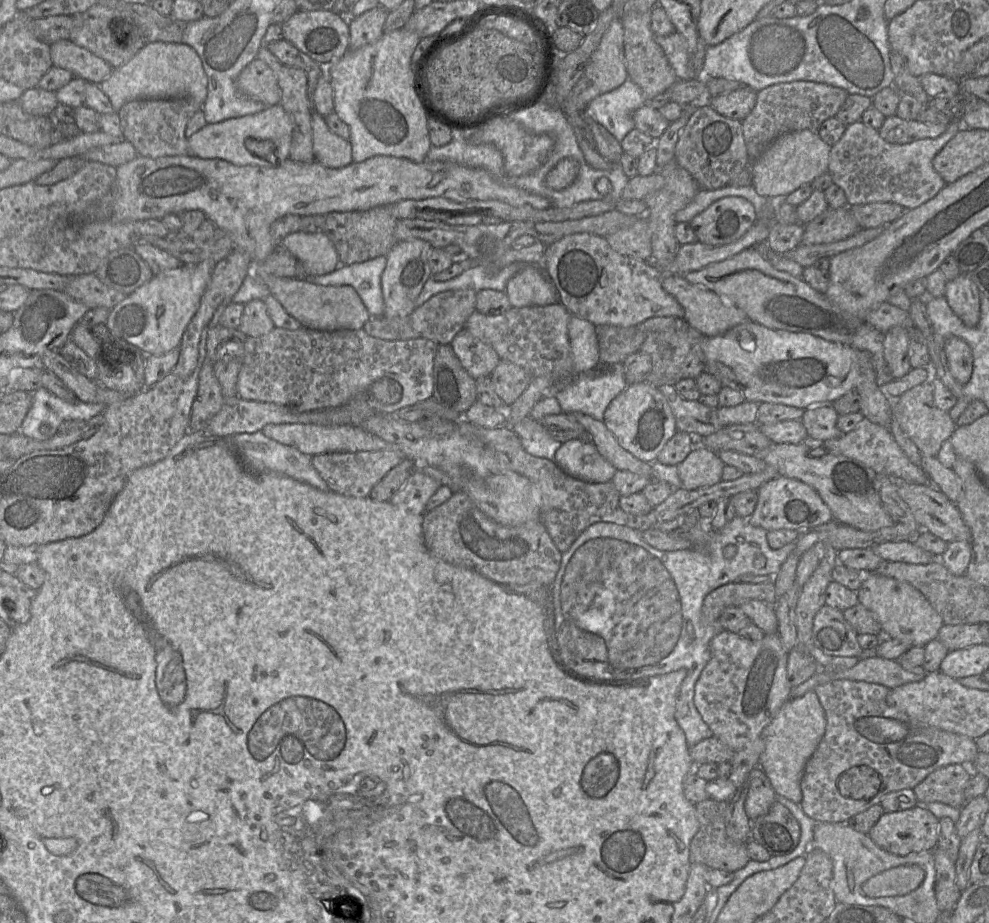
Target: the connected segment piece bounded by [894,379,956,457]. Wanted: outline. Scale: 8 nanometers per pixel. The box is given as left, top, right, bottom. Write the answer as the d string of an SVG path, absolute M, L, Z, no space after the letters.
M930 379L899 396L894 406L894 418L923 456L936 457L942 444L953 434L956 425L948 412L935 405L932 382Z

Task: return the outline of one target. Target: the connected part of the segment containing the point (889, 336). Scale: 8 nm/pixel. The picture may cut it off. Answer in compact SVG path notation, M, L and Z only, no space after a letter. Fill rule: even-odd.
M894 327L885 333L883 356L892 379L899 379L912 369L908 355L910 339L910 331L902 327Z

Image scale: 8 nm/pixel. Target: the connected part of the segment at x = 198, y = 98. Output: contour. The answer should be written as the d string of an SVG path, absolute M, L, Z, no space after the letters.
M150 42L124 65L113 69L99 84L109 97L115 112L127 102L139 99L190 98L203 105L207 97L208 77L197 52L184 43Z

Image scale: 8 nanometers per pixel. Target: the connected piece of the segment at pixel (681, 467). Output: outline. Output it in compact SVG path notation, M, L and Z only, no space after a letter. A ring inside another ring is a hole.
M696 445L687 457L677 465L681 487L694 490L716 484L721 481L725 465L716 452Z

